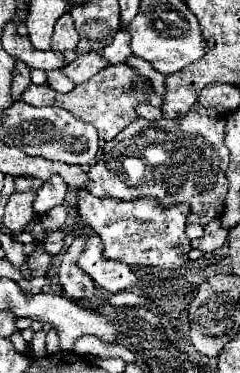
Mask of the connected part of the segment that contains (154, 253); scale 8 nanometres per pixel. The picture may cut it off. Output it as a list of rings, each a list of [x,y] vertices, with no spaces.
[[[94,197],[94,215],[88,215],[88,225],[98,231],[104,241],[104,255],[126,265],[148,265],[158,269],[184,267],[192,251],[190,239],[184,235],[190,207],[186,203],[174,207],[160,207],[152,197],[132,201],[118,201],[112,197]]]

